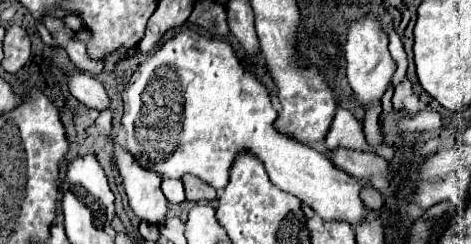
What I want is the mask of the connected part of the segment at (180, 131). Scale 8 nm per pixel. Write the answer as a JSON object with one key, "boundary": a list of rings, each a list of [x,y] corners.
{"boundary":[[[183,30],[175,38],[161,44],[149,60],[145,60],[137,72],[131,76],[129,84],[123,92],[125,114],[125,146],[127,152],[145,168],[155,170],[159,176],[181,178],[187,172],[199,172],[199,178],[211,184],[215,190],[223,188],[229,178],[229,166],[235,160],[239,150],[251,150],[261,162],[271,178],[271,182],[297,196],[301,202],[309,204],[325,222],[329,220],[347,220],[353,228],[357,228],[373,210],[361,202],[361,188],[365,182],[359,178],[337,170],[331,158],[311,146],[299,144],[273,128],[277,118],[277,110],[269,100],[269,92],[261,82],[255,80],[249,72],[243,70],[241,60],[235,56],[229,42],[219,38],[203,38],[197,32]]]}

